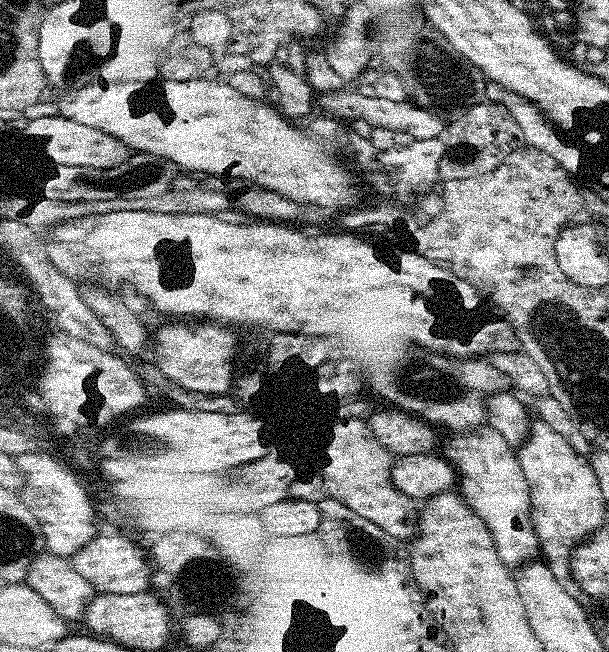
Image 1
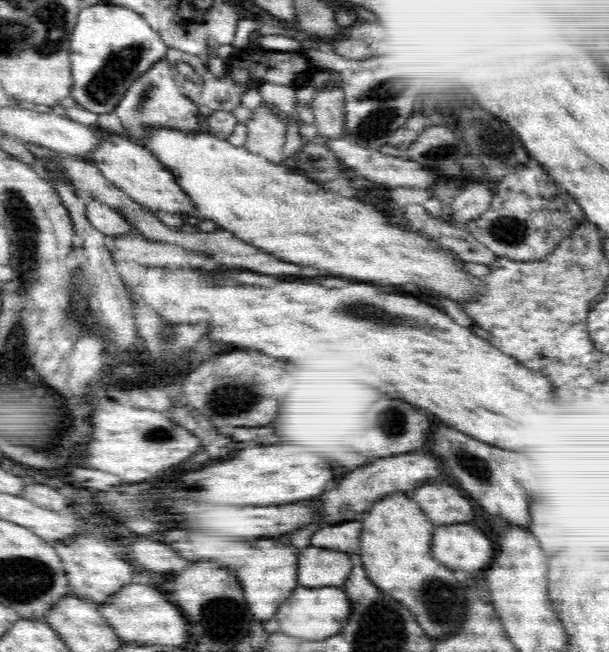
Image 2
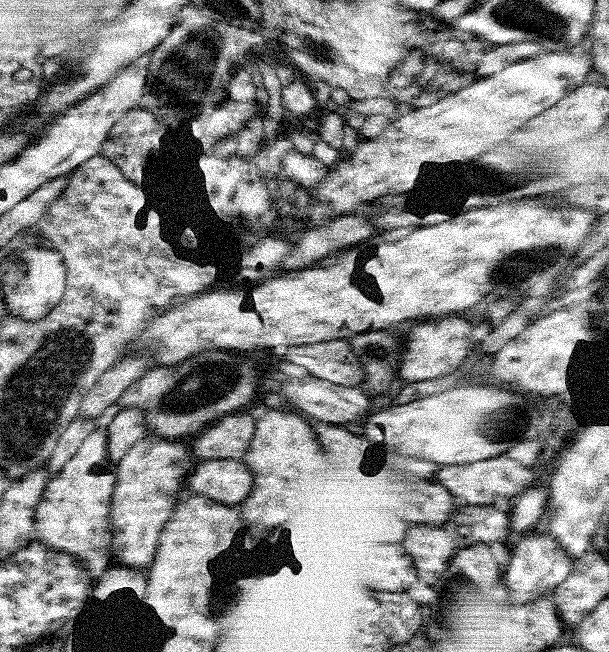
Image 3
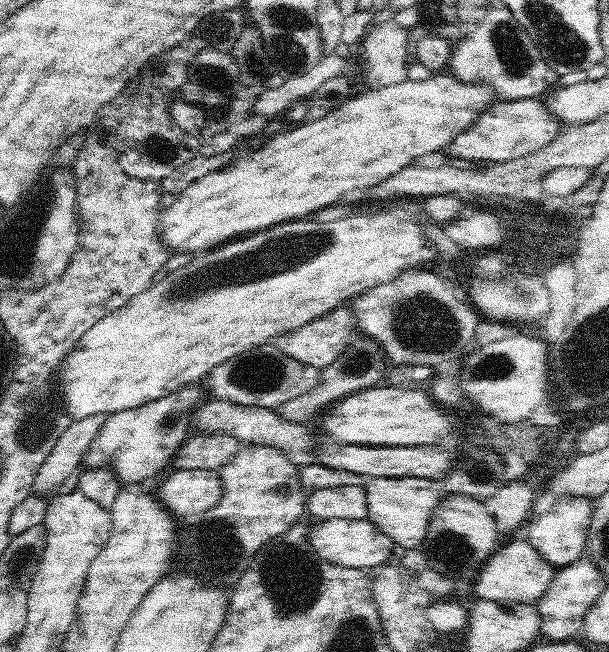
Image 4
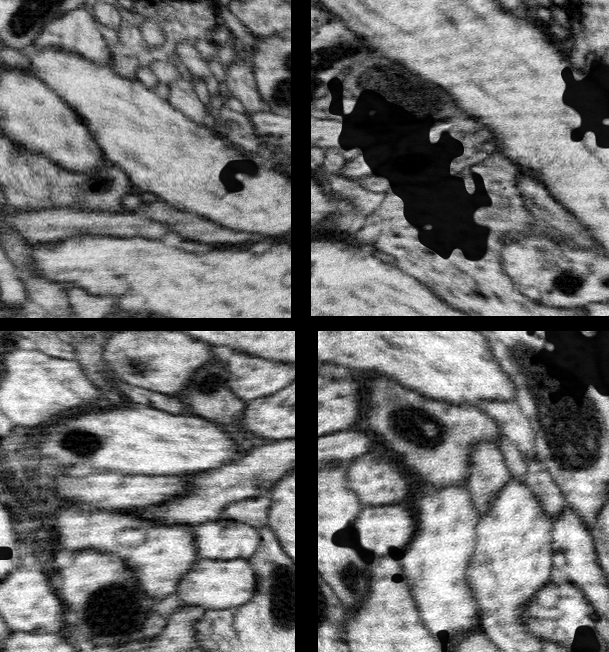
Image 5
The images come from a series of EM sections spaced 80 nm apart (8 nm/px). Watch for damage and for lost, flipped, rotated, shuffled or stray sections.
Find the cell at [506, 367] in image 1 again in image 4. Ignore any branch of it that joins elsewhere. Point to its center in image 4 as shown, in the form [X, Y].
[66, 455]

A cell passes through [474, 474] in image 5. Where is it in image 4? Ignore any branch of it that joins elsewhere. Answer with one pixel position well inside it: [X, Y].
[99, 486]

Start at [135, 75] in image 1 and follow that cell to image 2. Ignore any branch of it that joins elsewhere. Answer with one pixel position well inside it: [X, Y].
[156, 100]

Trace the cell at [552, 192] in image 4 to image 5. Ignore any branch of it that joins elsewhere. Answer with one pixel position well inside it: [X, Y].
[26, 182]

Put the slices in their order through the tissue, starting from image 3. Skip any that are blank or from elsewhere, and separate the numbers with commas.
3, 1, 5, 2, 4

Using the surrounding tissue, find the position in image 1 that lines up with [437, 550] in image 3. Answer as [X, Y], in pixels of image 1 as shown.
[227, 543]

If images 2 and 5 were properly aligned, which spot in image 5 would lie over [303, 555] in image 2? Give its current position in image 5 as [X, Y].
[211, 524]

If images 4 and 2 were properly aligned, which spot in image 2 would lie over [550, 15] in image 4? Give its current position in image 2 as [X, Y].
[111, 58]

